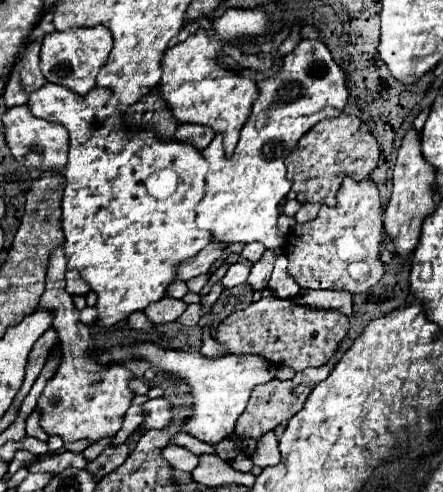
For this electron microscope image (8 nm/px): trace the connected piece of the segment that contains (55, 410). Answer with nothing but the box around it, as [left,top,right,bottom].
[37,249,133,443]

